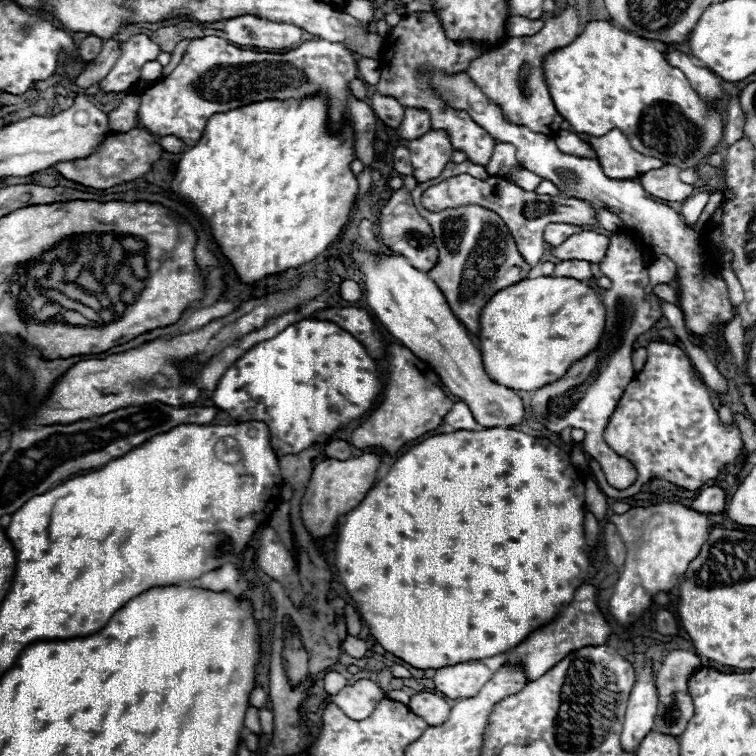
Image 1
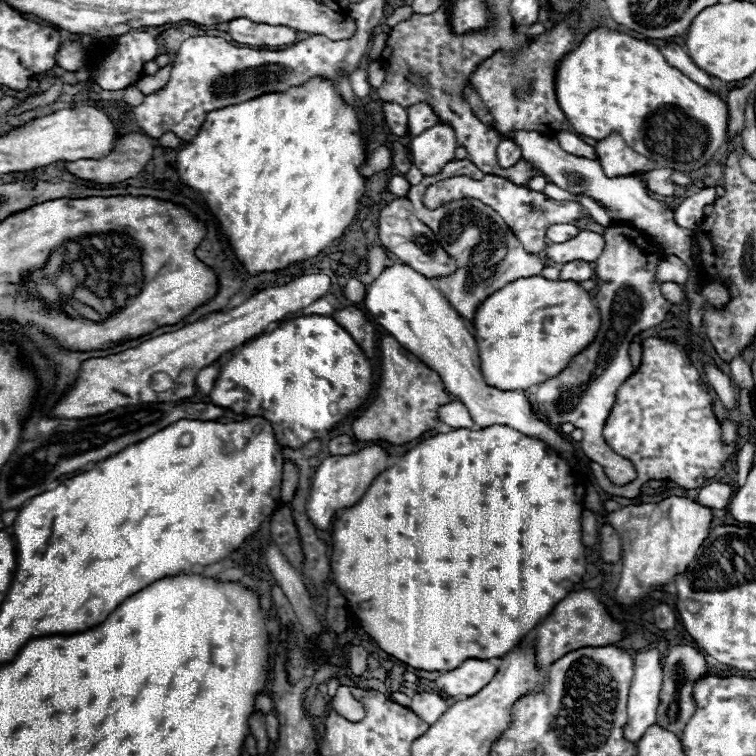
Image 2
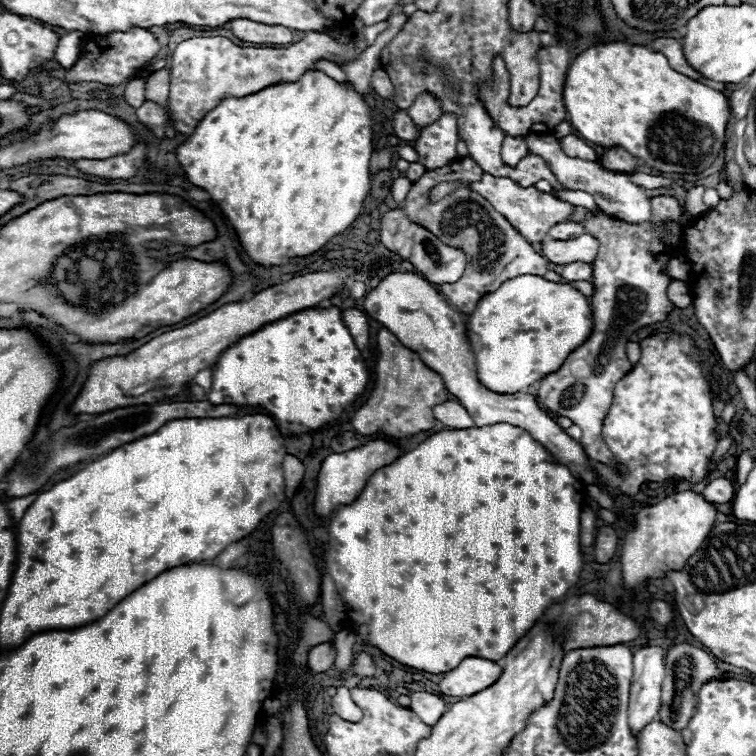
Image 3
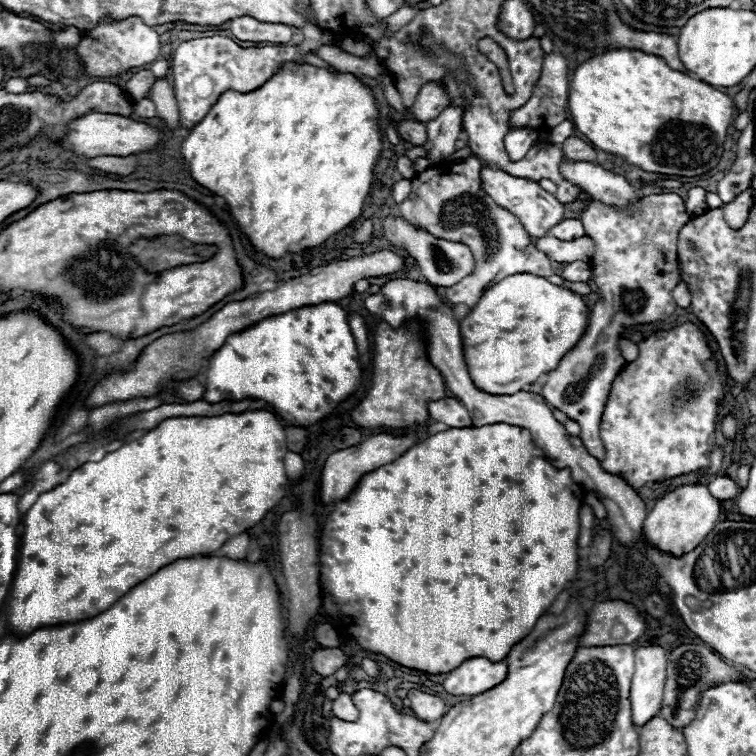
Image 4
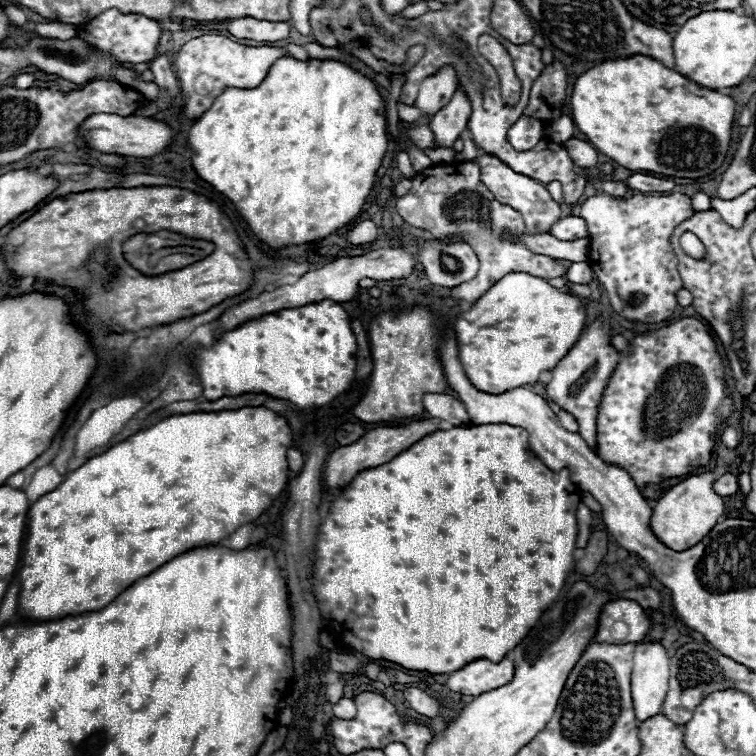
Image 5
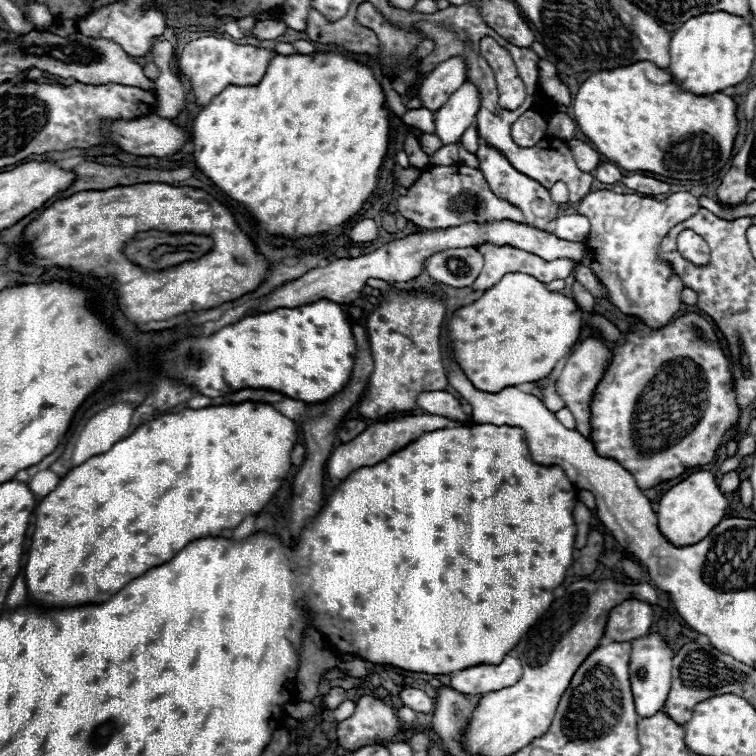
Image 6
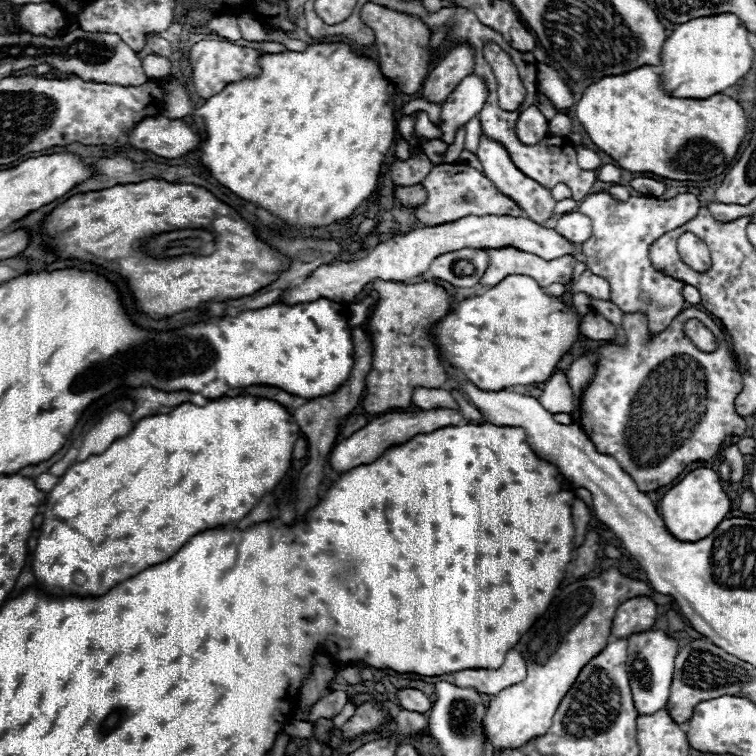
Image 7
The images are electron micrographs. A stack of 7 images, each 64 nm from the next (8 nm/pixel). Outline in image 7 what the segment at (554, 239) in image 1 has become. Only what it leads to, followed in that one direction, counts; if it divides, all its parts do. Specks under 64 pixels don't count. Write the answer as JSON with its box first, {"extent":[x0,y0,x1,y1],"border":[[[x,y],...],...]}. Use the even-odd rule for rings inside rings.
{"extent":[554,210,592,244],"border":[[[574,210],[574,212],[566,212],[558,218],[558,224],[554,228],[560,236],[566,236],[566,240],[574,242],[574,244],[582,244],[590,238],[592,234],[592,222],[586,214]]]}

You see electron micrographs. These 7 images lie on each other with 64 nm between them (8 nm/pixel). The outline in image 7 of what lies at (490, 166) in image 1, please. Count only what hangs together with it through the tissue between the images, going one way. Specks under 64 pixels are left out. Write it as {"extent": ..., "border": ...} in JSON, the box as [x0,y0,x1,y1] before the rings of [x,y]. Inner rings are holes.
{"extent":[516,106,548,146],"border":[[[536,106],[524,110],[516,122],[516,136],[522,144],[532,146],[548,136],[548,120]]]}

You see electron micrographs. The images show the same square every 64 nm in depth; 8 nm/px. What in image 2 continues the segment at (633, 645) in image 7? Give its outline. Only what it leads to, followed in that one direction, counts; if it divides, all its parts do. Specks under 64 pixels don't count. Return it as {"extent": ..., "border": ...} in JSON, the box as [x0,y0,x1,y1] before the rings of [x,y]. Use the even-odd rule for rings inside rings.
{"extent":[624,650,662,742],"border":[[[648,650],[634,658],[634,678],[628,698],[628,720],[624,726],[624,738],[638,742],[644,732],[656,724],[656,710],[660,704],[662,664],[660,652]]]}

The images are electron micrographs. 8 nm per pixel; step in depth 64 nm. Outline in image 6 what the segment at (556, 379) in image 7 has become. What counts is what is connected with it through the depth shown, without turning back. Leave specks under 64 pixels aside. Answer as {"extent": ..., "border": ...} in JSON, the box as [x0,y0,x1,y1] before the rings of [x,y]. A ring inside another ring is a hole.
{"extent":[544,382,564,412],"border":[[[554,382],[552,384],[548,384],[548,388],[546,388],[546,392],[544,392],[544,404],[546,404],[546,408],[550,408],[552,412],[558,412],[560,408],[564,408],[564,402],[560,400],[560,396],[554,392]]]}

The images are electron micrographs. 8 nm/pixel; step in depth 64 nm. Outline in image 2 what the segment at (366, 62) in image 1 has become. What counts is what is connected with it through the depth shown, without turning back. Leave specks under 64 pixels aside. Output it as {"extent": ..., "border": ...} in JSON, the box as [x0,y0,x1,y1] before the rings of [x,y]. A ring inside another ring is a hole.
{"extent":[368,62,384,88],"border":[[[370,62],[368,64],[368,84],[372,88],[378,88],[382,84],[382,80],[384,80],[384,72],[382,72],[380,62]]]}

